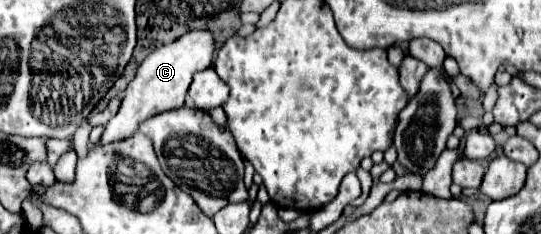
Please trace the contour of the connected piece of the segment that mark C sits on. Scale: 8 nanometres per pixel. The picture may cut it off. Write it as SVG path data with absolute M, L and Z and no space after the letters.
M209 31L185 33L177 41L163 45L155 49L153 53L149 53L145 61L139 65L135 79L127 85L123 99L121 99L121 107L117 115L105 125L105 131L97 145L107 145L107 143L129 139L131 135L137 133L137 127L151 115L159 115L167 109L183 107L193 75L211 65L211 55L213 55L213 35Z

